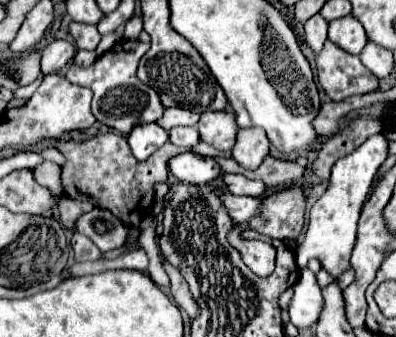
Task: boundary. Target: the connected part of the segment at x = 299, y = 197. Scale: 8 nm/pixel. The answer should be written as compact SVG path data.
M292 185L292 189L284 189L270 197L264 197L264 201L266 203L262 205L260 215L256 215L250 223L234 227L234 231L228 235L230 245L232 239L238 237L246 227L274 239L296 239L300 235L306 211L306 197L302 193L302 187Z

